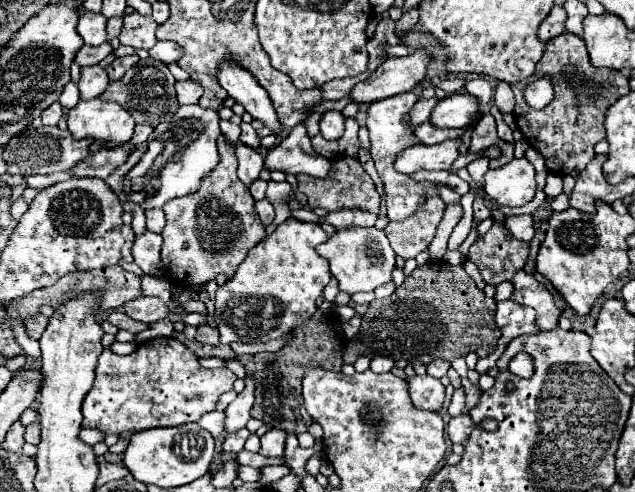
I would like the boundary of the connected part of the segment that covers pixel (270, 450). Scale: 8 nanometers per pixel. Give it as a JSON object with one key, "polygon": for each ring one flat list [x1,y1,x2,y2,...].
{"polygon":[[269,429,261,437,261,449,259,449,259,453,267,455,267,457,281,457,283,449,285,449,285,435,287,433,281,431,281,429]]}

